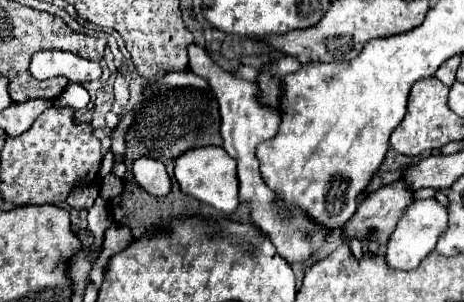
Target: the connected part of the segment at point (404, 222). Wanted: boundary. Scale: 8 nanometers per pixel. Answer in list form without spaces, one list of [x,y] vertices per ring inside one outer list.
[[[422,199],[414,201],[404,215],[398,219],[394,233],[388,239],[388,249],[386,249],[386,265],[392,269],[416,269],[420,261],[434,251],[434,243],[438,241],[438,235],[446,229],[446,209],[436,201],[436,199]]]

